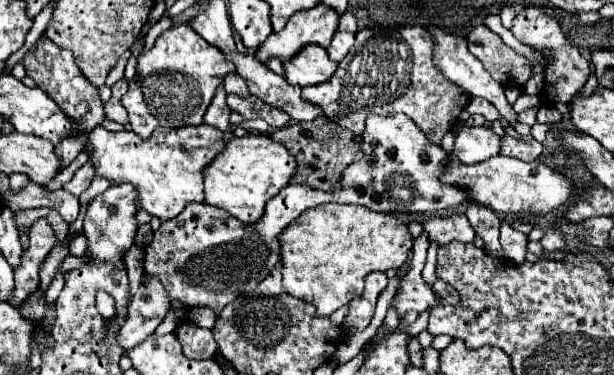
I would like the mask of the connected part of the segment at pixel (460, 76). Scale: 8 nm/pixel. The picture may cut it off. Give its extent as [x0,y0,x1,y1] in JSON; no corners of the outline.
[430,29,518,125]

